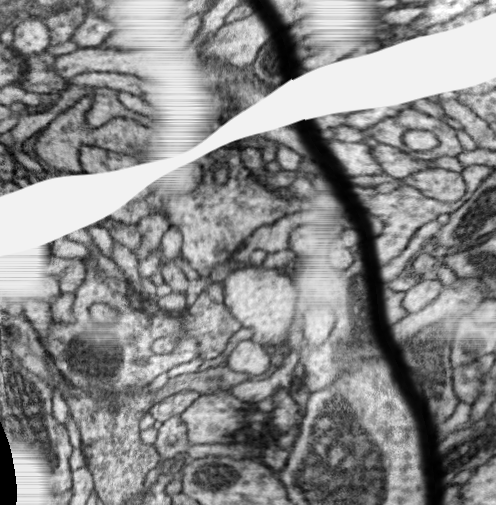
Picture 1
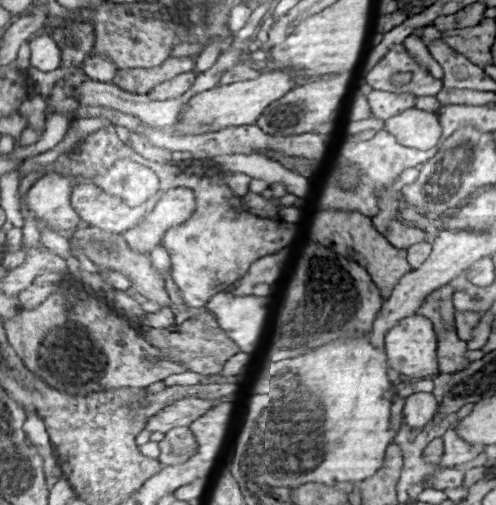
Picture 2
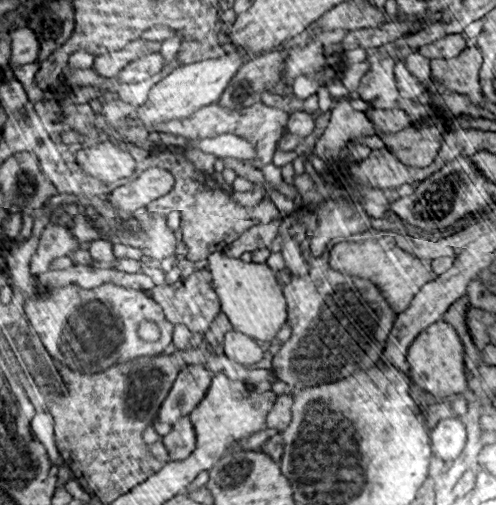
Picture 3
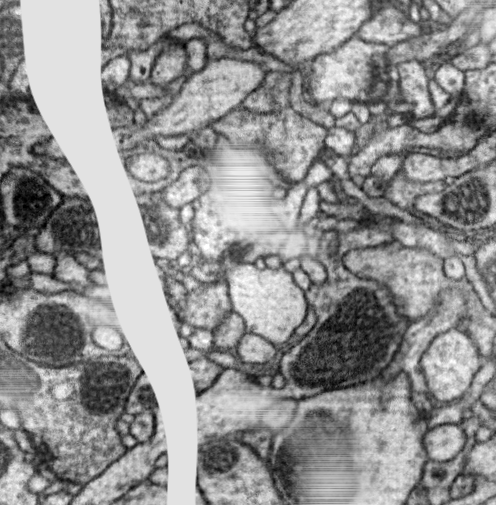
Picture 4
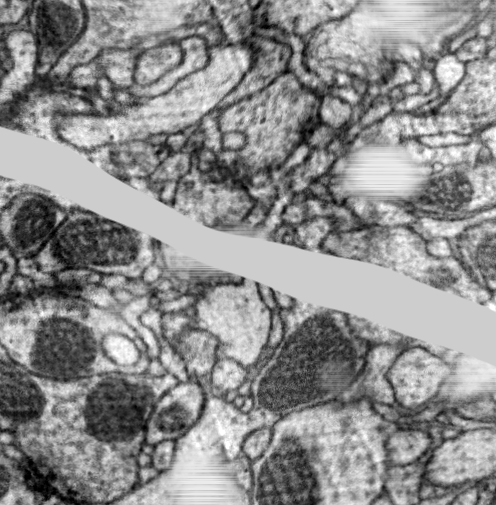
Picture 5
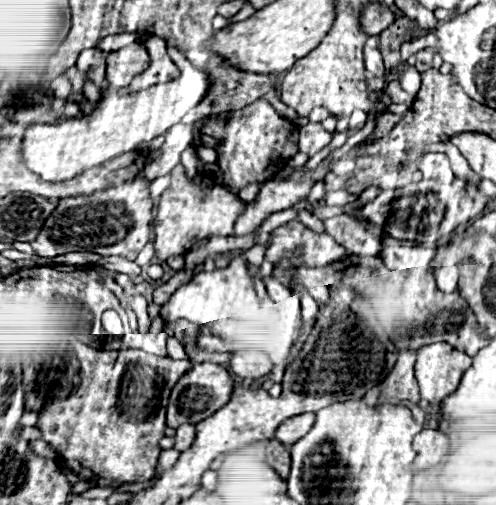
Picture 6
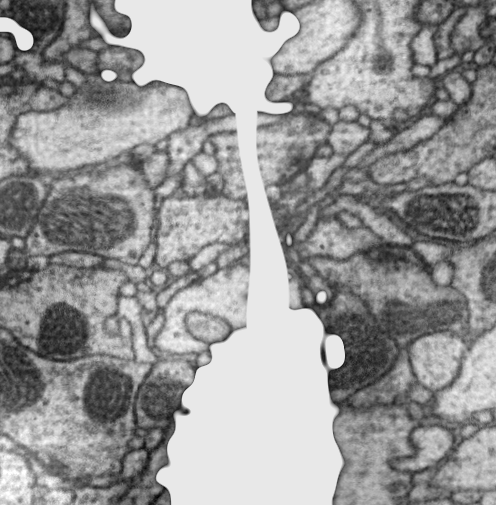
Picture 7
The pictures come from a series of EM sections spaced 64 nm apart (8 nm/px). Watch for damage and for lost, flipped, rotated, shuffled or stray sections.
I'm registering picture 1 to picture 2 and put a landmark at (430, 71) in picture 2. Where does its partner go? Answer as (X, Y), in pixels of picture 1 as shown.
(454, 134)

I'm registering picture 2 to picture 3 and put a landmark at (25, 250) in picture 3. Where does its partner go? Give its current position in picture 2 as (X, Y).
(9, 268)

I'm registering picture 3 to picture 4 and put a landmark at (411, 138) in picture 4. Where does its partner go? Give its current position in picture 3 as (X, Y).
(377, 130)

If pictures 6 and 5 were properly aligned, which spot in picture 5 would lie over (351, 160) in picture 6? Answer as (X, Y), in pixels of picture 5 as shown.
(374, 140)

